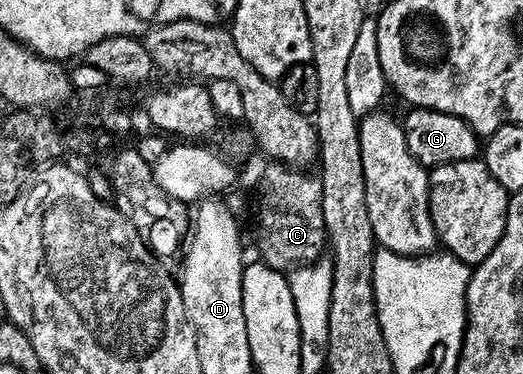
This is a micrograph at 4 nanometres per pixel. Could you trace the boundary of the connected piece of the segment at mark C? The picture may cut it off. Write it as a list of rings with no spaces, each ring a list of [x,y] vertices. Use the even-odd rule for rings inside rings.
[[[266,163],[257,184],[257,252],[260,263],[278,270],[292,270],[314,263],[327,248],[323,222],[323,190],[316,175],[290,168],[287,164]]]

